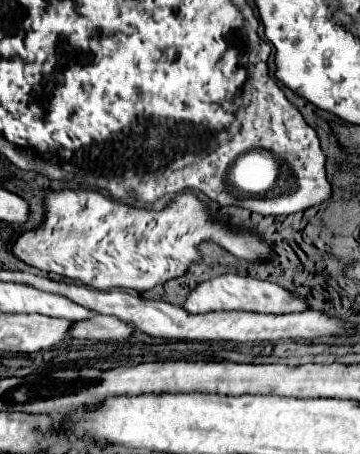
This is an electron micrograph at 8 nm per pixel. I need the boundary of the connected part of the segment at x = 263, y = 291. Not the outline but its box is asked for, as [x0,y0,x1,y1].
[182,274,306,314]

